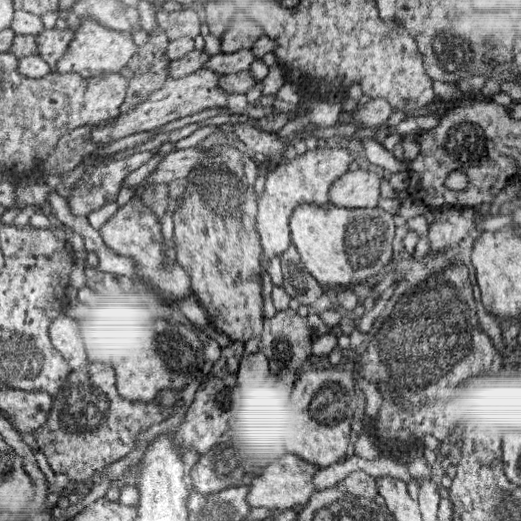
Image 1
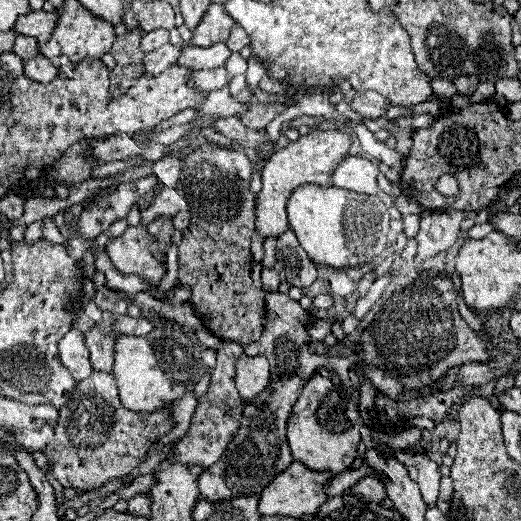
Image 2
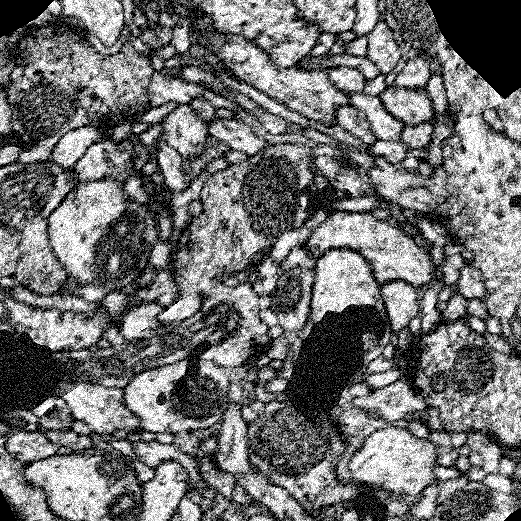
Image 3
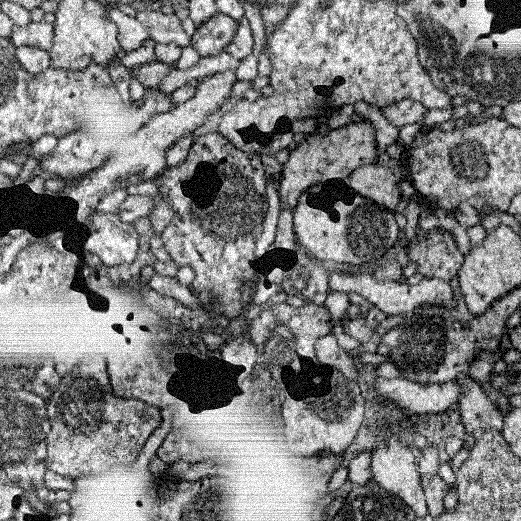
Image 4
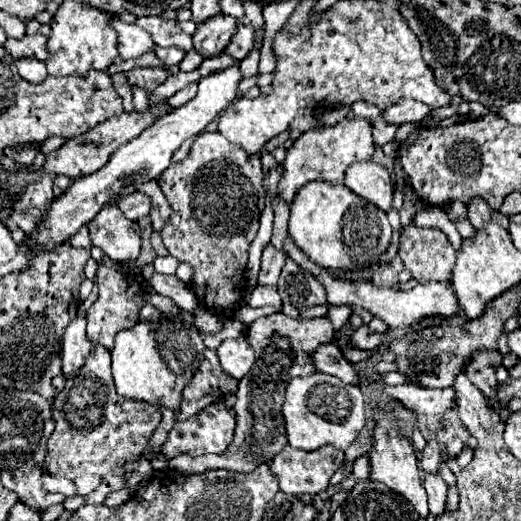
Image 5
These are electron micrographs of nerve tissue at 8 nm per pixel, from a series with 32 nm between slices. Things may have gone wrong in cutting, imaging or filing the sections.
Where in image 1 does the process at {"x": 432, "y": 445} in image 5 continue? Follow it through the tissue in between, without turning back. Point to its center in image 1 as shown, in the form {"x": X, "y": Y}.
{"x": 429, "y": 493}

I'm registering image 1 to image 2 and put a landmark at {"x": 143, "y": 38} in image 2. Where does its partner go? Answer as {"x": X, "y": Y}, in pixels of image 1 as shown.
{"x": 166, "y": 48}

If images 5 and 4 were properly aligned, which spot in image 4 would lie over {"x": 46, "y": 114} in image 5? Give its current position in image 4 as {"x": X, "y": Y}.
{"x": 44, "y": 109}

